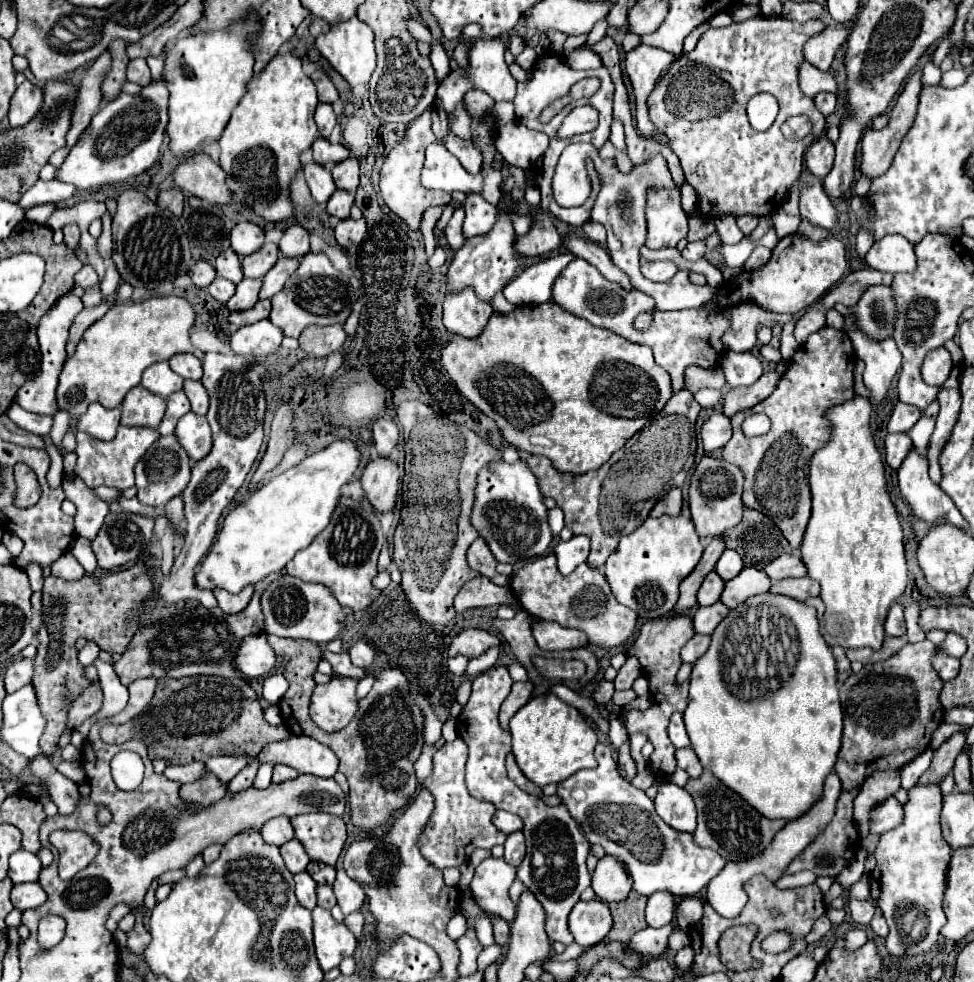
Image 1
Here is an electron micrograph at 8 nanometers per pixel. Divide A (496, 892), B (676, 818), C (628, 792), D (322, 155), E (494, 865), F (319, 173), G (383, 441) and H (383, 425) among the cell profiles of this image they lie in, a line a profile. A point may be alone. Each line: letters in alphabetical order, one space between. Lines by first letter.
A E
B
C
D
F
G H

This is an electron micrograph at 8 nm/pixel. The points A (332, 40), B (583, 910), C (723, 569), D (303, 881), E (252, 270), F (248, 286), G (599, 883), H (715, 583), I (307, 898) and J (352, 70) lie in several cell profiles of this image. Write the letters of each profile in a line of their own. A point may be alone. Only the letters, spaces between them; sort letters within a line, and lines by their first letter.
A J
B
C
D I
E
F
G
H

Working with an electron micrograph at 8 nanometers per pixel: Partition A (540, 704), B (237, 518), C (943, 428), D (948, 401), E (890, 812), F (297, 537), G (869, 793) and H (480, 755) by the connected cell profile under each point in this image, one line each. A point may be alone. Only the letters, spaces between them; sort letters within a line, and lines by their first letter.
A
B F
C D
E
G
H

